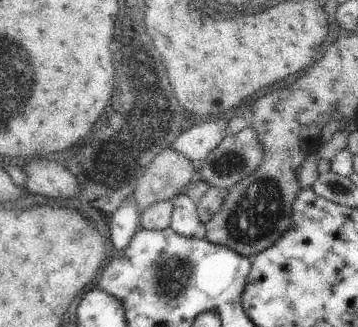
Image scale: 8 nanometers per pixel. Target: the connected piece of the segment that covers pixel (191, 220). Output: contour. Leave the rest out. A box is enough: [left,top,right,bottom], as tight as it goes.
[169,195,201,239]

